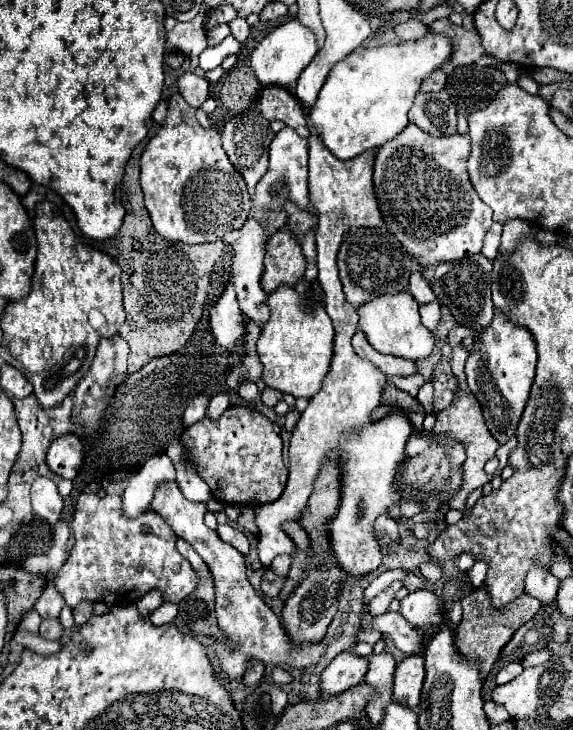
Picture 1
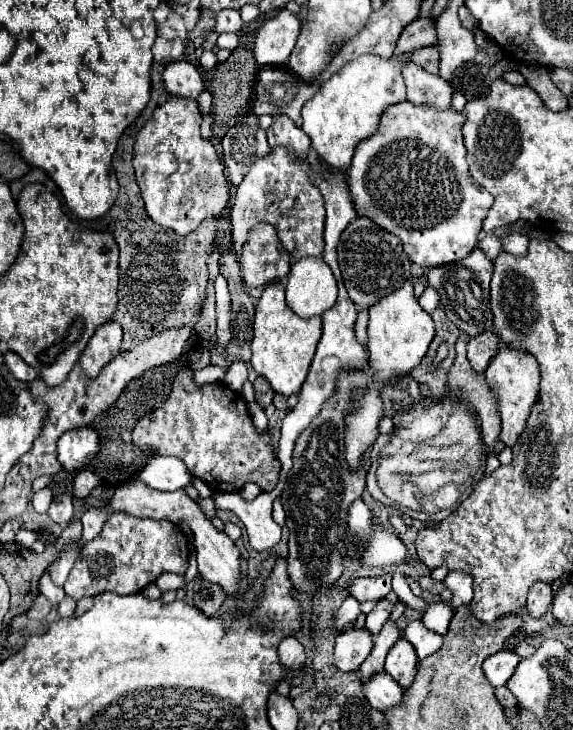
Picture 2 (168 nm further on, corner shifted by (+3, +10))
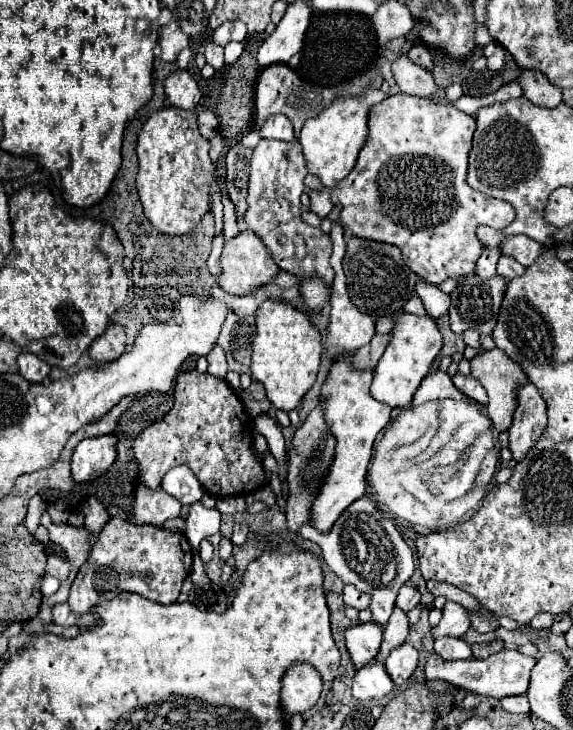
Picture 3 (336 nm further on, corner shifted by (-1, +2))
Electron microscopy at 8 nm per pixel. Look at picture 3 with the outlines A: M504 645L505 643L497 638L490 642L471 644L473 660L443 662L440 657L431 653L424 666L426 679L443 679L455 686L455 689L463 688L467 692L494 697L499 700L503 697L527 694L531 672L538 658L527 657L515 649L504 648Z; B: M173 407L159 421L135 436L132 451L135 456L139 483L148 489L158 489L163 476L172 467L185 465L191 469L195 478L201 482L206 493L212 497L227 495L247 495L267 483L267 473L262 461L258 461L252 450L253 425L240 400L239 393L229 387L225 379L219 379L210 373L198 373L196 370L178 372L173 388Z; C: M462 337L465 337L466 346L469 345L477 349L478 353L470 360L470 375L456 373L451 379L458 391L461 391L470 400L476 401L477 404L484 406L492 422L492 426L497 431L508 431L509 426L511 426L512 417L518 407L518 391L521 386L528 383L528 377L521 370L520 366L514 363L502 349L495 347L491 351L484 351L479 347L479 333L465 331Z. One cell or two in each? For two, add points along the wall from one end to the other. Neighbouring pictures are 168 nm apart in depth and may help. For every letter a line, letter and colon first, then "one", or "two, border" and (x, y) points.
A: two, border (503, 649), (485, 658), (473, 658)
B: one
C: two, border (470, 375), (480, 383), (486, 393), (487, 402), (483, 405)

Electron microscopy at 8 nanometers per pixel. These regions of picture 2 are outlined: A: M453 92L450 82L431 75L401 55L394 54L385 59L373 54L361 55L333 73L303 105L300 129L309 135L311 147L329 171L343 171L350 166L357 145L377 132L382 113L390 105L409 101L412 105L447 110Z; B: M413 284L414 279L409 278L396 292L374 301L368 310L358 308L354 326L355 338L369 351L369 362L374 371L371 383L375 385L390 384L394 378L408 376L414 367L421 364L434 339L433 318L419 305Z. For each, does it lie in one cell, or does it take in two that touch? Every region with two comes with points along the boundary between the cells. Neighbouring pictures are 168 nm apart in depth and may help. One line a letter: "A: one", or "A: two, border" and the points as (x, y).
A: two, border (410, 62), (401, 71), (406, 100)
B: two, border (368, 310), (367, 328), (366, 345)

